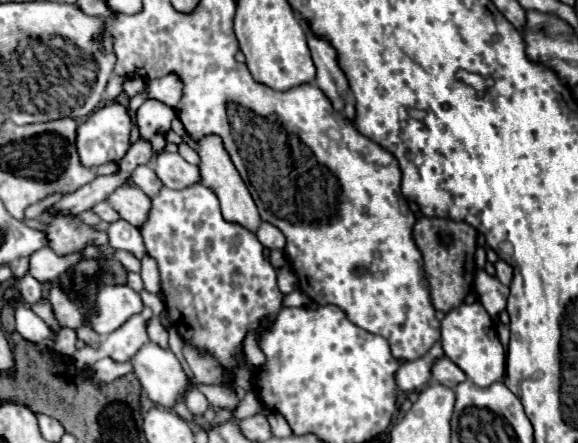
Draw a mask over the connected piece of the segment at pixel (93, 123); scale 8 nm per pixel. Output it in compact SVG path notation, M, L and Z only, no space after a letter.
M108 104L100 110L96 110L86 122L82 122L78 126L78 138L76 138L76 148L80 154L80 162L88 168L96 168L100 164L106 162L116 162L124 158L124 152L128 152L130 148L130 128L132 128L132 120L130 114L124 106L120 104Z

